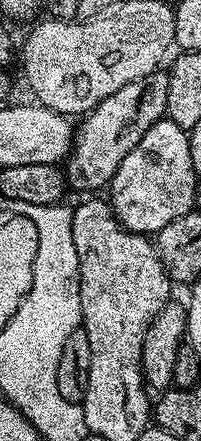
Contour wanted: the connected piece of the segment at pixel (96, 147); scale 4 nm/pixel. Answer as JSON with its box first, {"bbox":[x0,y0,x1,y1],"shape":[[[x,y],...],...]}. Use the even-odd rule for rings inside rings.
{"bbox":[64,71,169,195],"shape":[[[159,71],[152,75],[144,75],[144,79],[136,79],[132,83],[124,83],[120,91],[108,95],[108,99],[101,101],[96,108],[90,110],[81,118],[82,126],[77,126],[76,132],[72,138],[70,154],[64,161],[64,176],[66,184],[71,190],[79,189],[82,195],[90,195],[93,189],[105,190],[111,179],[116,175],[116,167],[124,163],[124,155],[132,151],[144,139],[146,132],[154,124],[166,117],[166,108],[168,107],[168,79],[169,72]]]}

